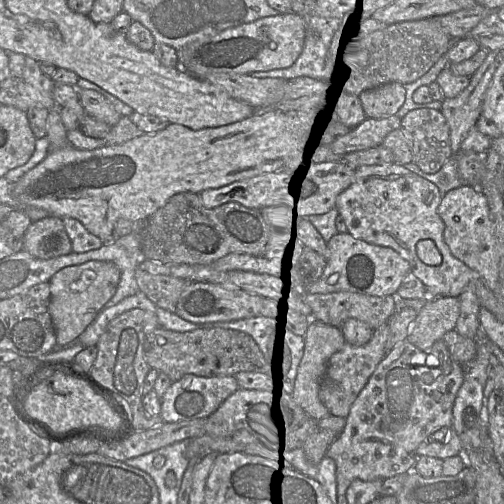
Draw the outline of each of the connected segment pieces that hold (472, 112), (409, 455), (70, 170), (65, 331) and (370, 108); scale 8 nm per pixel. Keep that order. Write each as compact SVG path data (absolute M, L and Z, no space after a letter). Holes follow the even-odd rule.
M488 52L483 64L471 76L469 85L456 97L442 101L441 112L450 128L453 155L461 151L461 143L482 115L484 97L499 63L500 52Z
M442 339L432 346L430 354L408 341L397 344L353 403L344 430L326 453L335 459L344 490L355 479L387 479L412 471L421 442L441 427L452 427L453 406L463 381L463 367L453 360ZM429 355L436 357L437 367L427 366Z
M59 107L49 110L47 118L47 138L50 142L50 152L33 169L23 175L13 186L13 197L18 201L18 206L21 208L36 207L41 208L50 213L51 216L56 216L61 219L69 217L80 221L88 232L97 236L105 243L114 242L114 227L118 219L127 219L134 224L143 223L156 210L161 208L172 196L182 192L192 192L199 194L207 189L220 188L236 181L245 180L261 174L280 171L281 167L286 164L288 157L293 151L302 147L302 125L303 116L299 113L289 113L281 110L256 110L251 116L238 122L214 127L203 128L200 130L192 130L183 125L169 123L163 130L153 134L143 133L141 136L133 138L127 142L117 145L104 146L93 150L81 150L73 147L67 138L67 130L65 129Z
M91 260L79 265L64 267L52 276L49 281L49 312L57 345L65 346L82 334L113 297L120 277L121 271L116 264L101 260Z
M390 82L359 94L365 115L369 118L387 118L397 115L406 98L405 86Z

